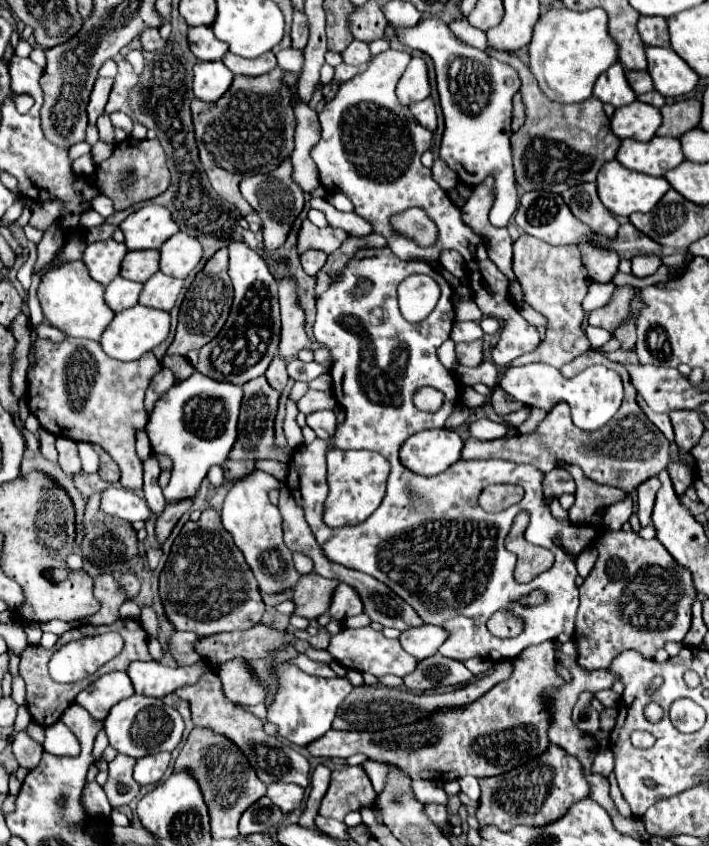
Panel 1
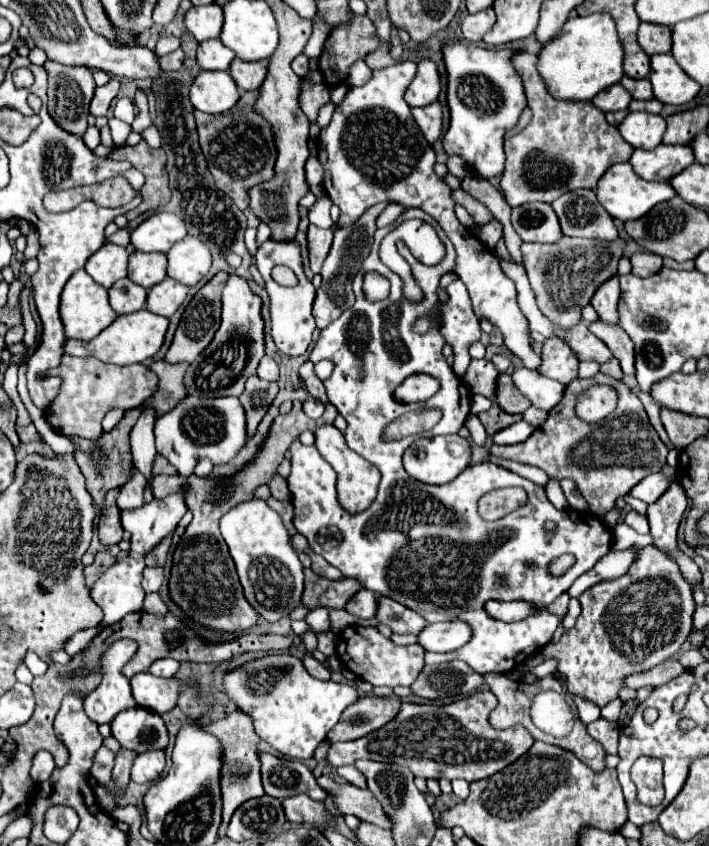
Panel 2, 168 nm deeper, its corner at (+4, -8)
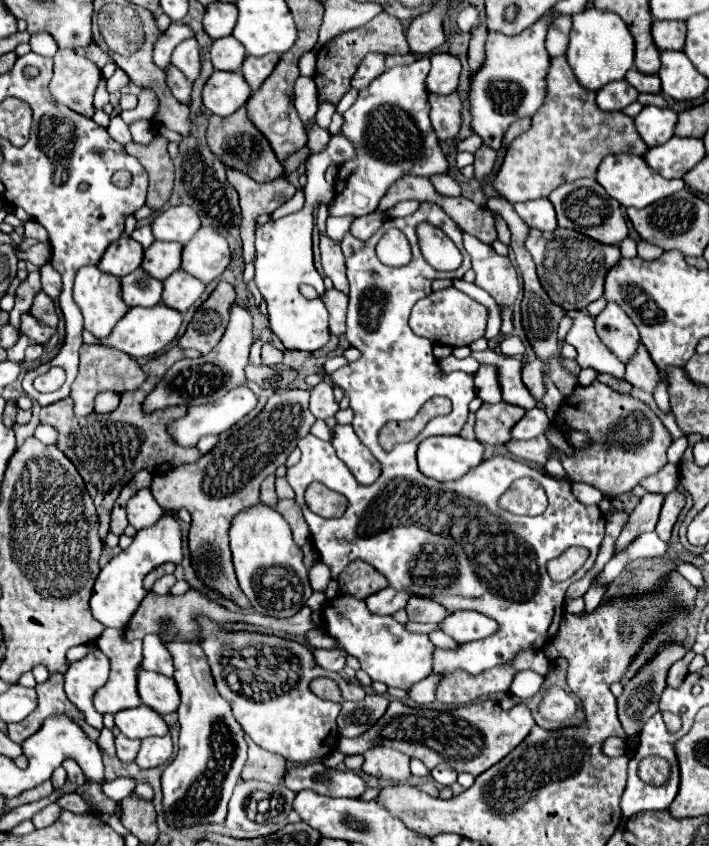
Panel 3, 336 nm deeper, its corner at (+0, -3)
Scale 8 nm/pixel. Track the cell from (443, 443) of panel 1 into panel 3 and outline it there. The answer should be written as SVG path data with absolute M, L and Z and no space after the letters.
M430 436L418 446L418 468L438 482L458 480L482 462L484 446L478 440L454 436Z

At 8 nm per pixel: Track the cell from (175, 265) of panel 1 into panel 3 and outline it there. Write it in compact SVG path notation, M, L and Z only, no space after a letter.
M200 228L194 238L182 248L182 270L190 276L212 282L224 272L230 262L228 242L214 228Z

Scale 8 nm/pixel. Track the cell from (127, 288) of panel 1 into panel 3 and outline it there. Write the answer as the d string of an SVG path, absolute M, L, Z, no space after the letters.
M142 268L120 278L120 282L122 282L122 298L130 308L132 306L154 306L160 302L162 282L148 276Z

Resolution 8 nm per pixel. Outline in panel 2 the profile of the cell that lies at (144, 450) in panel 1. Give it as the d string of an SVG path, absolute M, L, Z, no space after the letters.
M110 409L106 415L104 415L104 419L102 419L102 427L104 427L104 431L110 431L110 429L114 429L114 425L122 419L122 409Z

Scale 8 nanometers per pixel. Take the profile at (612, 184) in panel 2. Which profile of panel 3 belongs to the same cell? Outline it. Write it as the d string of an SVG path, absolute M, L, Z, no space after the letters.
M612 154L606 156L596 172L596 180L598 184L612 196L616 198L622 206L634 206L634 208L646 208L652 202L666 198L674 192L680 192L684 188L682 180L666 180L662 178L658 172L654 172L652 168L648 168L648 164L644 162L642 156L634 156L634 154Z

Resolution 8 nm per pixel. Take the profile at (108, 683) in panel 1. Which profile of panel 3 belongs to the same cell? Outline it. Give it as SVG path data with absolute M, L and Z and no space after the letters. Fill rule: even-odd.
M104 630L96 644L110 660L110 674L108 682L94 694L94 708L102 715L107 713L115 715L120 710L140 706L142 700L136 690L136 666L142 662L142 640L128 642L124 640L122 630L118 632L105 632ZM112 634L116 634L116 638L112 638ZM105 638L109 640L105 642Z

